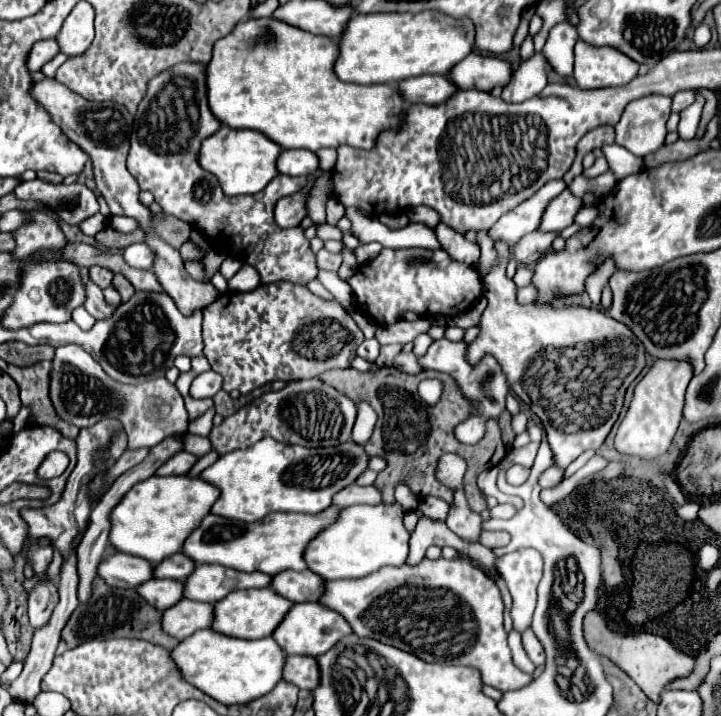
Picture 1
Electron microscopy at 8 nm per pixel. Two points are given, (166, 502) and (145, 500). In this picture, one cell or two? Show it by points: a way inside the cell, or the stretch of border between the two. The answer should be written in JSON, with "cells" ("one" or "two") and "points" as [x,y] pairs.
{"cells":"one","points":[[155,505]]}

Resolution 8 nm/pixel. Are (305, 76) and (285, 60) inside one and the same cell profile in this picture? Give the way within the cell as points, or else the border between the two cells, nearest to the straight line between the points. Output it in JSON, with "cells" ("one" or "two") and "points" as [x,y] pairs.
{"cells":"one","points":[[302,84],[285,75]]}

